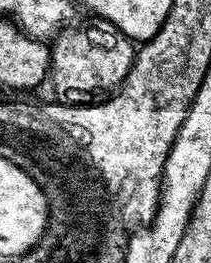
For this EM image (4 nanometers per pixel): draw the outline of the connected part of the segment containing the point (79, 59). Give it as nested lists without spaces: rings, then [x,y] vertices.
[[[101,25],[97,31],[97,36],[92,39],[89,35],[84,35],[81,31],[69,31],[65,29],[52,40],[49,47],[49,74],[48,82],[53,82],[53,87],[61,95],[89,95],[85,97],[97,97],[102,93],[112,92],[121,86],[121,83],[127,77],[127,73],[133,64],[135,54],[134,40],[118,31],[116,27]]]

